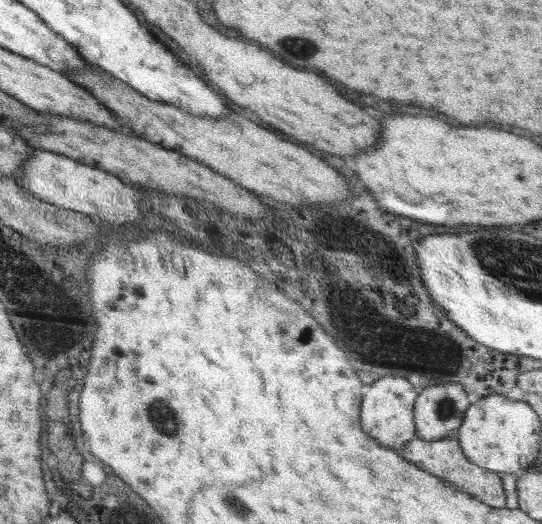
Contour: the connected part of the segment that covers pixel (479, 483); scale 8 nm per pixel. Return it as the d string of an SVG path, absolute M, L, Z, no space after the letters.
M447 436L443 439L435 439L432 441L415 437L405 443L405 446L398 451L409 462L416 464L419 468L427 469L433 475L445 479L455 488L473 495L475 498L483 501L483 503L493 508L505 507L506 496L503 491L501 474L481 468L477 464L473 464L467 460L465 453L463 453L461 446L459 446L459 441L454 436Z

